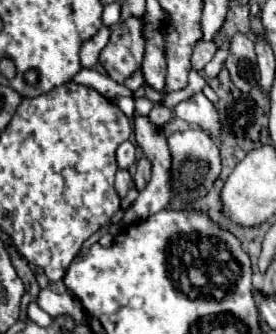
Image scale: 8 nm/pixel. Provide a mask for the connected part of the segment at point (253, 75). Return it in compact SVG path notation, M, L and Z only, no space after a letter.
M235 33L229 41L229 57L225 61L225 67L231 73L231 81L237 89L247 93L251 87L259 81L259 69L257 69L257 57L253 51L253 41L245 33Z

